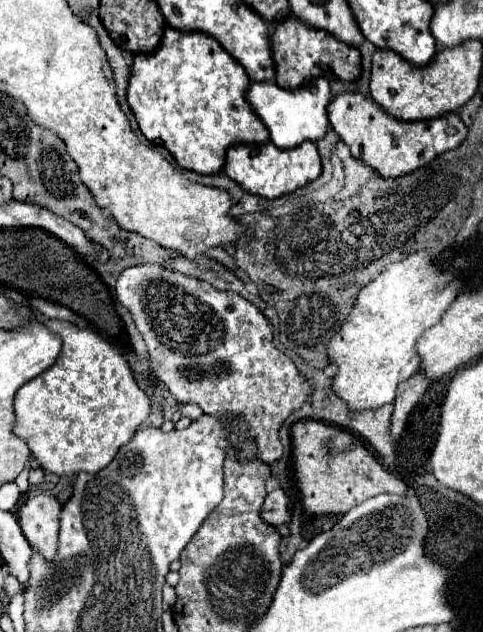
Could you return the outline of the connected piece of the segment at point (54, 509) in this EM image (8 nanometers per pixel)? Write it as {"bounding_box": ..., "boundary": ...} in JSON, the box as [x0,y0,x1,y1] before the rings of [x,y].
{"bounding_box":[18,496,60,562],"boundary":[[[36,496],[34,500],[26,500],[20,508],[18,524],[28,544],[38,550],[48,562],[54,560],[58,550],[58,528],[60,528],[60,502],[54,496]]]}

